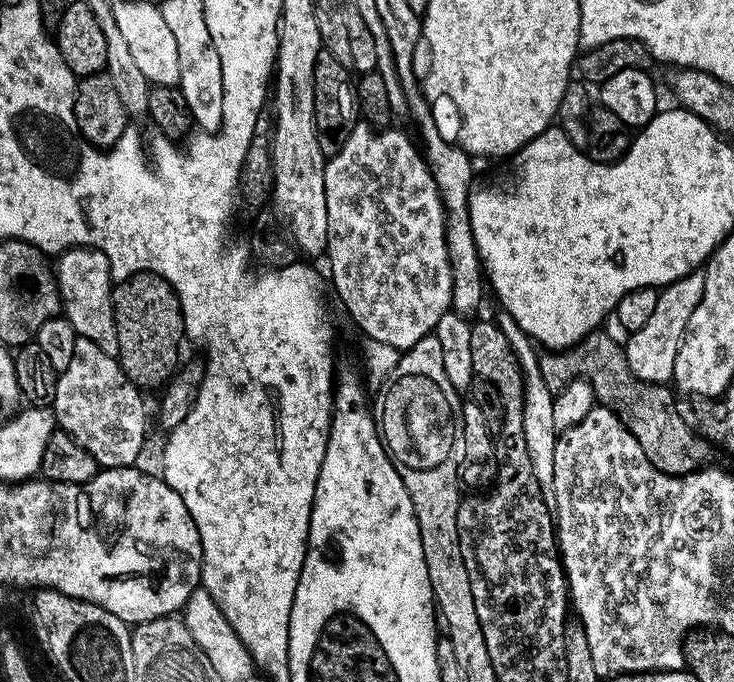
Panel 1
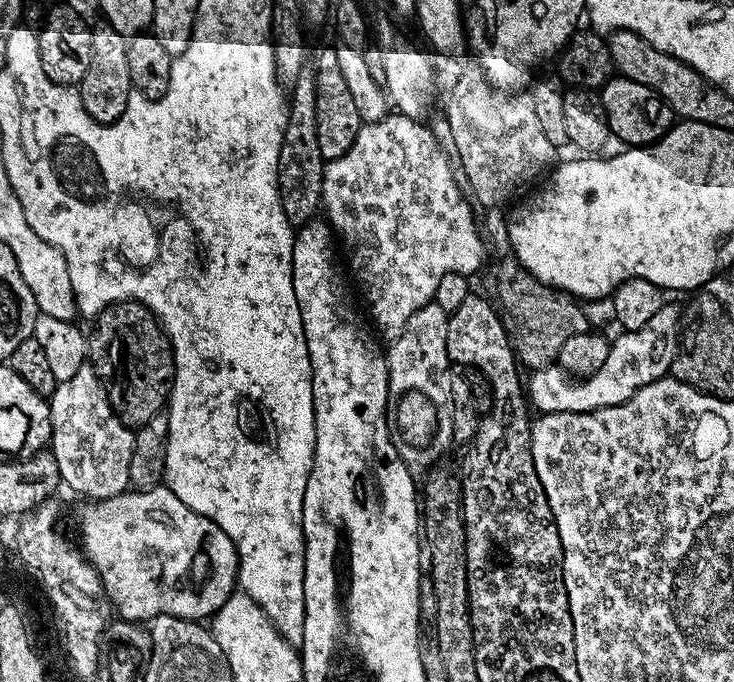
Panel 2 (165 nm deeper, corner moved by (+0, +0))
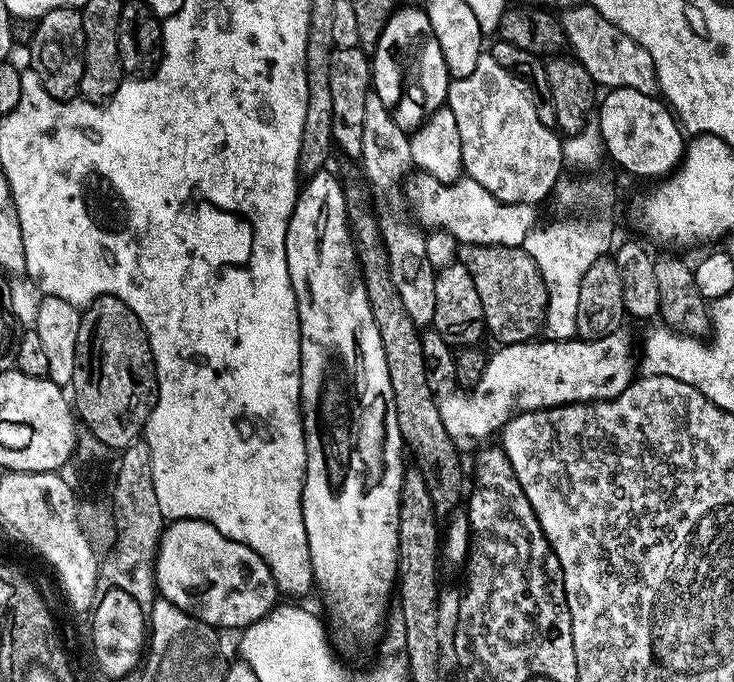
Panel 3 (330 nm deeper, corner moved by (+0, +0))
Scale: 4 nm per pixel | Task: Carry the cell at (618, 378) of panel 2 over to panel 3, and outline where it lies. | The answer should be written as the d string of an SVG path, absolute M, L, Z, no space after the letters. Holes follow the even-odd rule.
M612 332L597 340L533 338L523 344L497 347L497 352L488 356L486 370L482 370L478 386L467 390L455 390L439 397L438 403L446 434L450 434L457 449L475 449L476 440L484 440L492 435L495 437L505 424L510 423L515 416L521 416L523 412L557 408L563 404L588 404L592 400L613 400L632 384L638 372L638 356L637 353L632 353L632 340L625 332Z

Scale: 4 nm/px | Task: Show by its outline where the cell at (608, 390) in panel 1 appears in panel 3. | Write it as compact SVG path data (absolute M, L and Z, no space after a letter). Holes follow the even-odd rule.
M460 244L458 263L470 270L478 299L482 301L484 326L497 345L523 344L541 331L548 314L548 283L540 267L523 247L511 248L497 244Z

